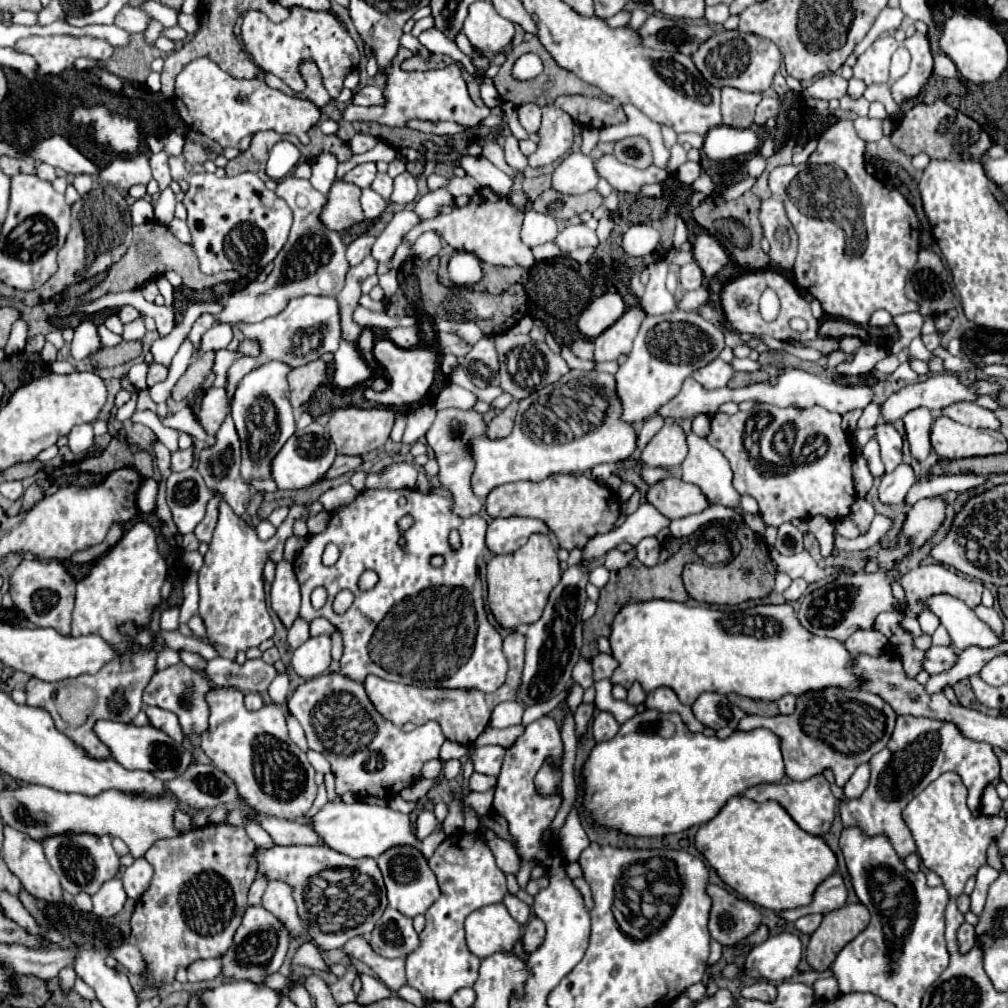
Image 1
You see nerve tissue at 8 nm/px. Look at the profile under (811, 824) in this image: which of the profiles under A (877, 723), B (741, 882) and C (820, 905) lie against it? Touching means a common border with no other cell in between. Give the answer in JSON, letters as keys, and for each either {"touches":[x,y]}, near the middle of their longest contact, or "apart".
{"A":{"touches":[806,779]},"B":{"touches":[786,811]},"C":"apart"}

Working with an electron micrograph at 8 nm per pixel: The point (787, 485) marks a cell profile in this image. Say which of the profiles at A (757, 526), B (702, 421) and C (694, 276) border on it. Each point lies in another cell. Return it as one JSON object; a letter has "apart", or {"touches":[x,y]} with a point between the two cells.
{"A":{"touches":[762,520]},"B":{"touches":[710,427]},"C":"apart"}

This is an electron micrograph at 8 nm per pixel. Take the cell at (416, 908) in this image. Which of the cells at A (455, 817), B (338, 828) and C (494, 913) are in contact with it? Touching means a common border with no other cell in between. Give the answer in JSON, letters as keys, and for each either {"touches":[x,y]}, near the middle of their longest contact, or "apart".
{"A":"apart","B":{"touches":[395,847]},"C":"apart"}

